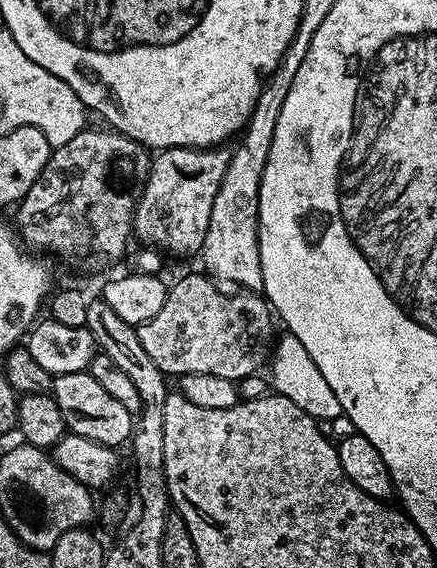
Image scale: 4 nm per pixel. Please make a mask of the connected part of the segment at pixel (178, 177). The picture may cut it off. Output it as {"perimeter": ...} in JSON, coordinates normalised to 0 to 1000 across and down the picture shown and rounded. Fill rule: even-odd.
{"perimeter":[[[387,259],[348,282],[341,315],[323,336],[323,350],[304,377],[304,414],[323,419],[325,430],[371,445],[396,449],[442,449],[458,444],[474,417],[474,396],[483,396],[483,364],[492,361],[492,343],[524,296],[526,268],[503,259]]]}

